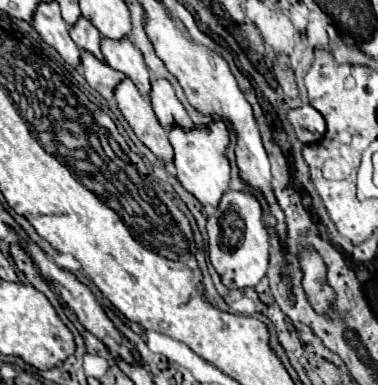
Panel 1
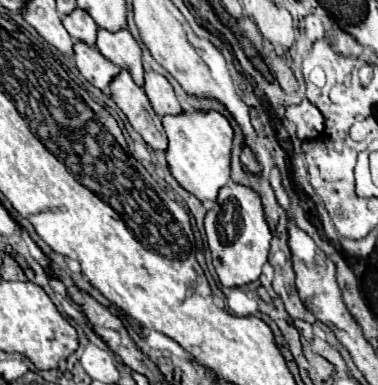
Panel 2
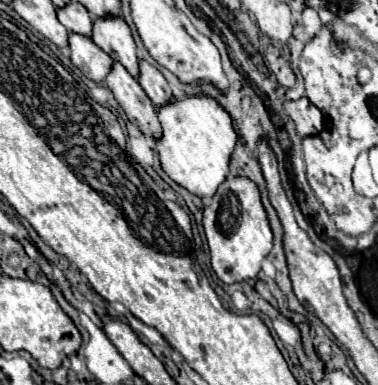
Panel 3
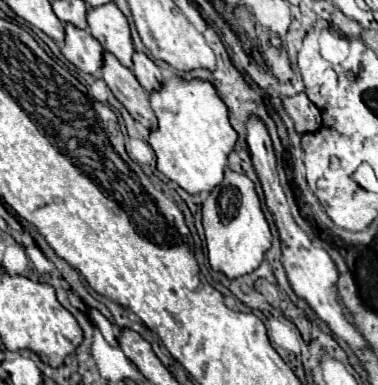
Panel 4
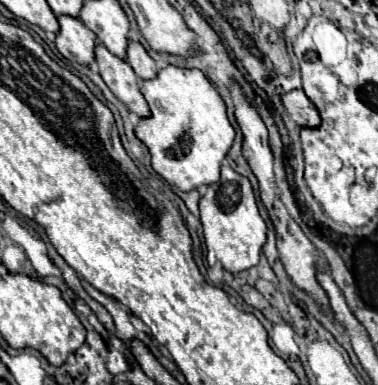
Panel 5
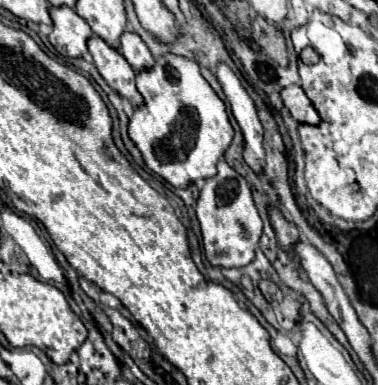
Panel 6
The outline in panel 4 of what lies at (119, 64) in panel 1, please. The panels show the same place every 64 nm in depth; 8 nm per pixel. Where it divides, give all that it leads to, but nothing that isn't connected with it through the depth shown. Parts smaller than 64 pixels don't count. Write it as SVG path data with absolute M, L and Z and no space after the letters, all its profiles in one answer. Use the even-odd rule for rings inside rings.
M114 2L100 8L88 8L88 30L106 52L114 54L126 68L132 68L134 46L130 26Z

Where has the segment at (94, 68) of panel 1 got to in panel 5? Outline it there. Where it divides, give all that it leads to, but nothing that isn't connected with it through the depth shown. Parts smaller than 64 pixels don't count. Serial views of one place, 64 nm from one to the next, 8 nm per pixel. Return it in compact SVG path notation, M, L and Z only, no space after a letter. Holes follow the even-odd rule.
M58 16L58 22L60 22L60 32L56 36L58 52L70 62L92 66L92 62L96 60L94 56L96 34L88 30L80 20L70 16Z

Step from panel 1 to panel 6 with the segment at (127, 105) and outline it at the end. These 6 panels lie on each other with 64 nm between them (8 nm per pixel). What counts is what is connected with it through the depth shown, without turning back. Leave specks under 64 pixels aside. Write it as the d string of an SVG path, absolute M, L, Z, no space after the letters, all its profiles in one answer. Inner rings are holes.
M92 36L88 42L88 50L94 58L94 64L100 72L100 76L106 80L106 84L118 92L122 98L126 98L132 106L140 106L144 102L144 98L140 96L140 92L136 90L136 72L132 70L132 66L126 62L126 58L110 48L102 38Z

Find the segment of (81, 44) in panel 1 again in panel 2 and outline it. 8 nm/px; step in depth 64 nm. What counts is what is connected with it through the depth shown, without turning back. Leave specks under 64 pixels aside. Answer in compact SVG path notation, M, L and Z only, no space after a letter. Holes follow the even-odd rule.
M76 8L70 16L62 18L64 22L64 28L68 30L68 34L76 40L76 42L84 42L88 46L94 46L96 44L96 32L98 32L98 26L96 22L88 16L88 12Z

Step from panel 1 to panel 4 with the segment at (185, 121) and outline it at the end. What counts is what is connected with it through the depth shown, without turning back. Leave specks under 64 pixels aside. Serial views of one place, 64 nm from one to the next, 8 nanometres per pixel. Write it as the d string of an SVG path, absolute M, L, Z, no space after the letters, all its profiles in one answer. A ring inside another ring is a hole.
M142 52L134 54L134 74L136 74L138 82L142 84L142 88L146 92L150 92L150 94L156 92L160 88L162 80L164 80L160 70L158 70L158 66L146 54L142 54Z

